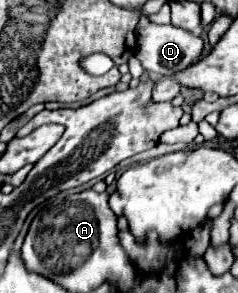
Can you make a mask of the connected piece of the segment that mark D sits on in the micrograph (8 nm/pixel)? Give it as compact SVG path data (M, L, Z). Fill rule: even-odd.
M141 16L139 24L137 24L135 56L147 72L153 72L153 74L159 74L159 76L173 76L173 74L189 68L201 56L201 52L203 52L203 40L199 36L185 32L185 30L171 26L171 24L167 24L167 26L153 24L151 20Z

